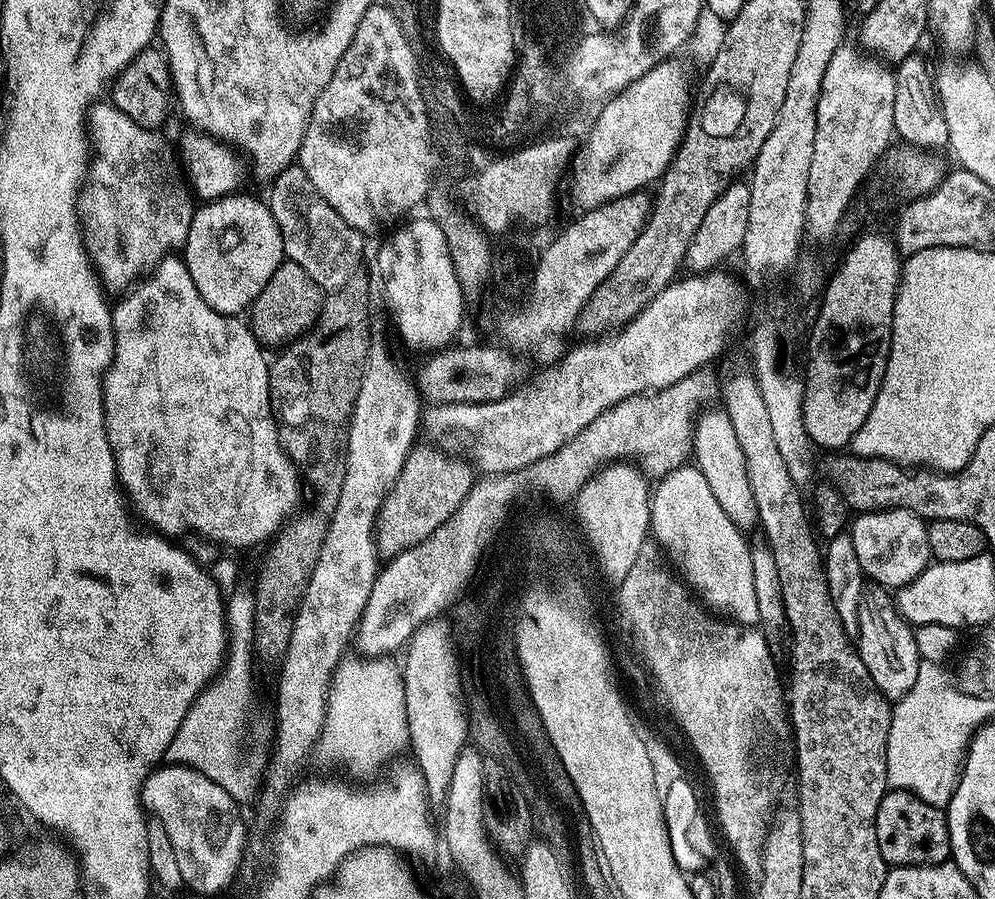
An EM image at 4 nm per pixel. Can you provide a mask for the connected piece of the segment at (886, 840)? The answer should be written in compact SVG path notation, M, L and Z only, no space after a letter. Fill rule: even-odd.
M889 790L884 793L876 815L876 837L878 850L882 850L882 858L889 866L909 868L942 864L952 855L947 815L908 792Z

